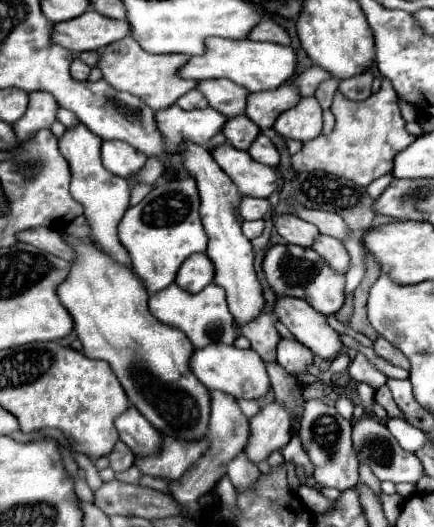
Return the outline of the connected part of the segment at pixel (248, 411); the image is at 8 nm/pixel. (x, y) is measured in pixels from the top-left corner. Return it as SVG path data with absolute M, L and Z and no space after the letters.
M240 398L238 399L238 404L243 414L248 419L251 419L260 411L258 400L246 400L246 399Z

